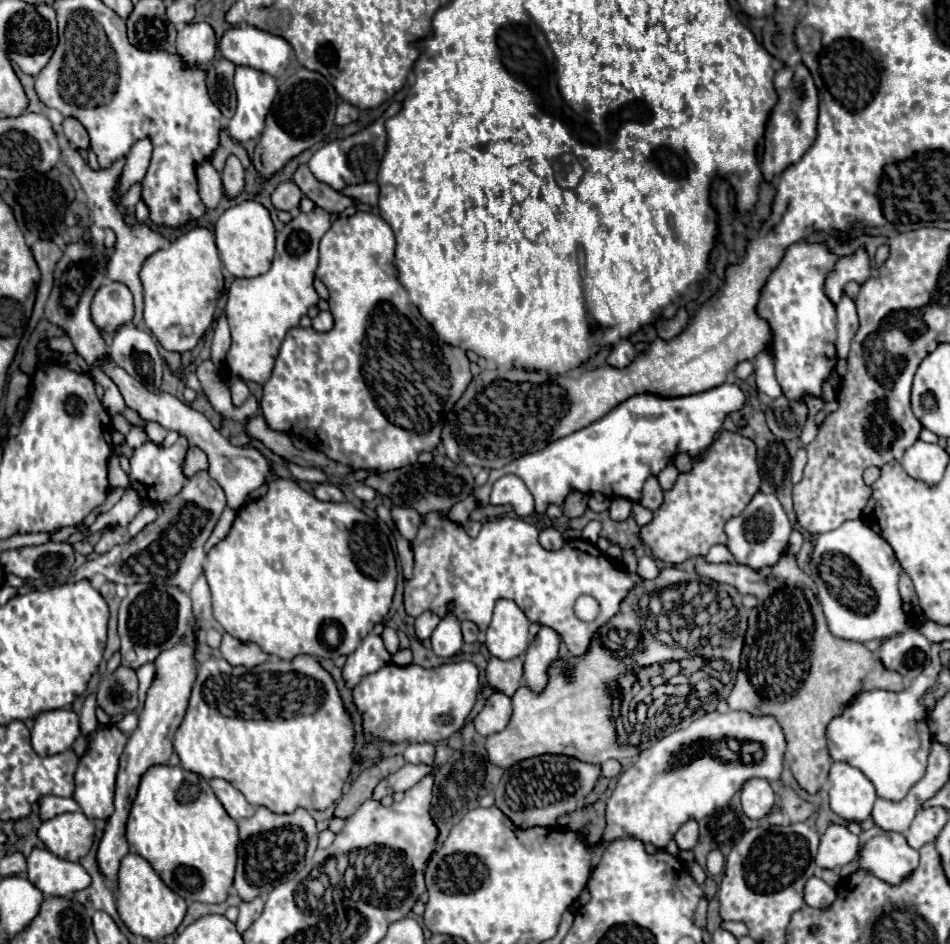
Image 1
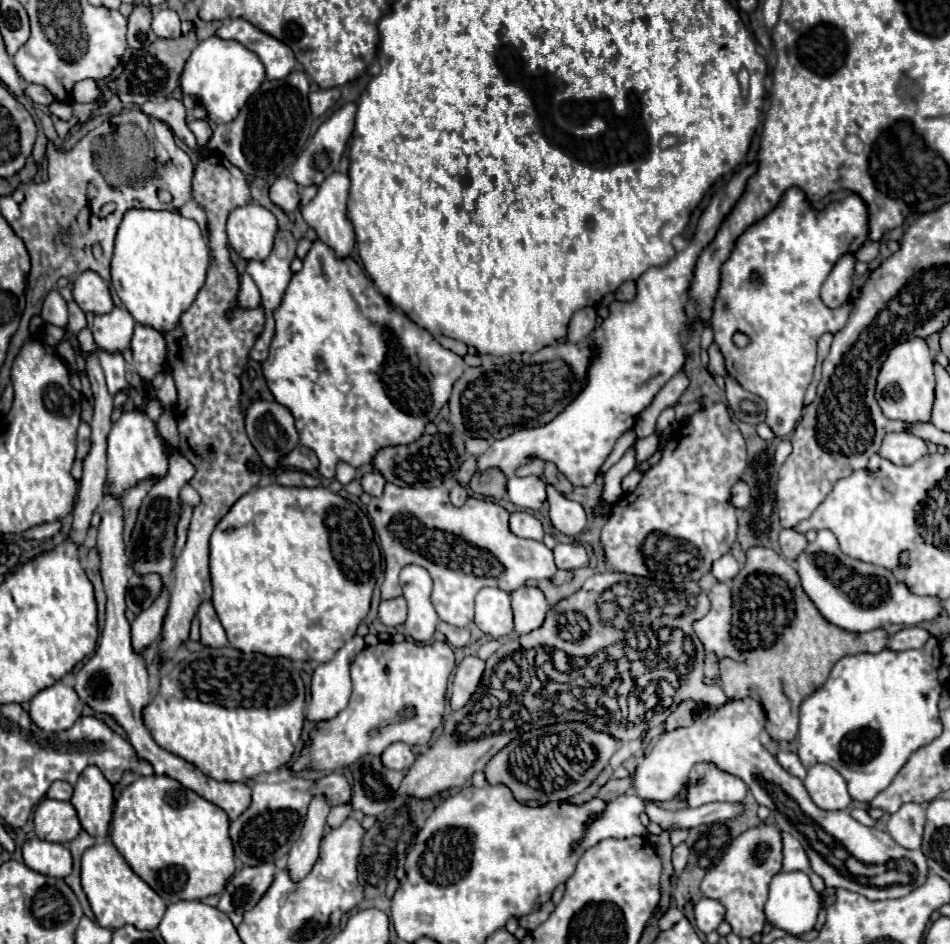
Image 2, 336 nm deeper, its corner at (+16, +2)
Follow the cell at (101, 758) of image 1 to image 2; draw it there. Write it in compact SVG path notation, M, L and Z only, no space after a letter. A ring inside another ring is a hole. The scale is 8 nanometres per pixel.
M88 766L74 786L72 806L78 812L82 828L94 836L104 838L112 820L114 796L112 784L96 766Z

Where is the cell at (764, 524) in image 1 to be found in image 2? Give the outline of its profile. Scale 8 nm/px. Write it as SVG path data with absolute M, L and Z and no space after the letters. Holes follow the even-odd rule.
M738 482L734 488L732 488L732 498L730 498L732 506L734 508L740 508L740 510L746 510L750 506L750 488L746 486L746 482Z

